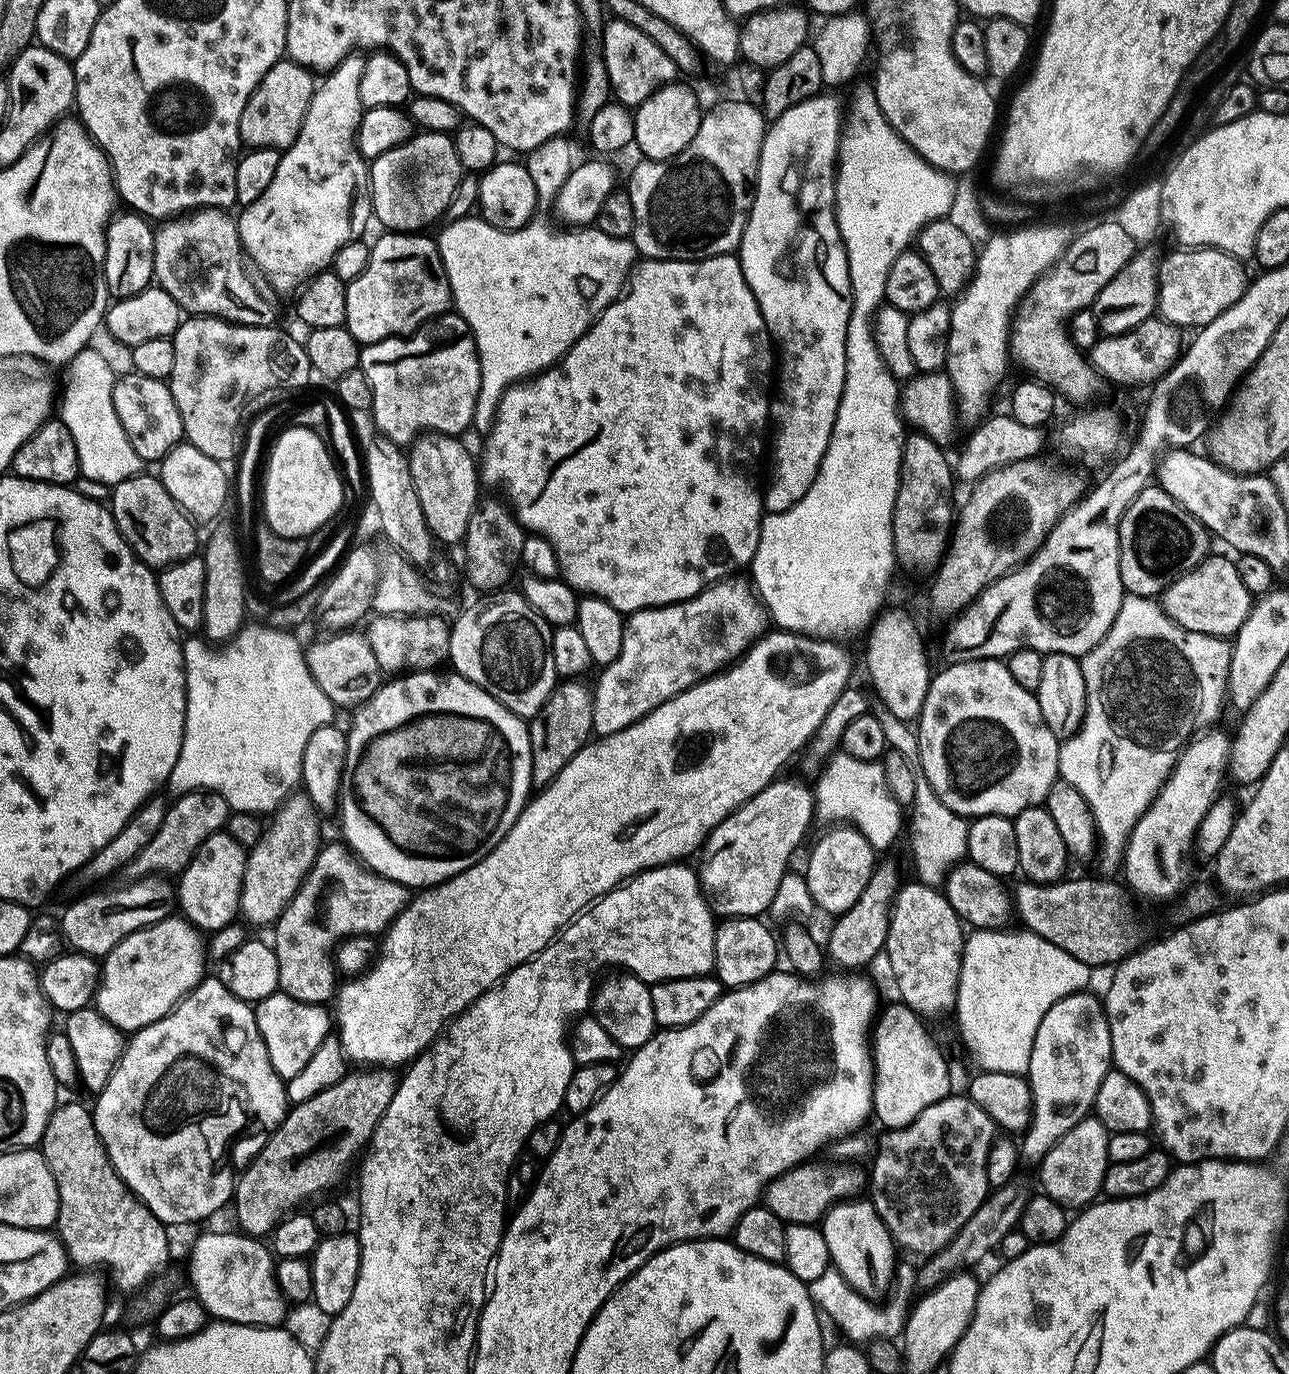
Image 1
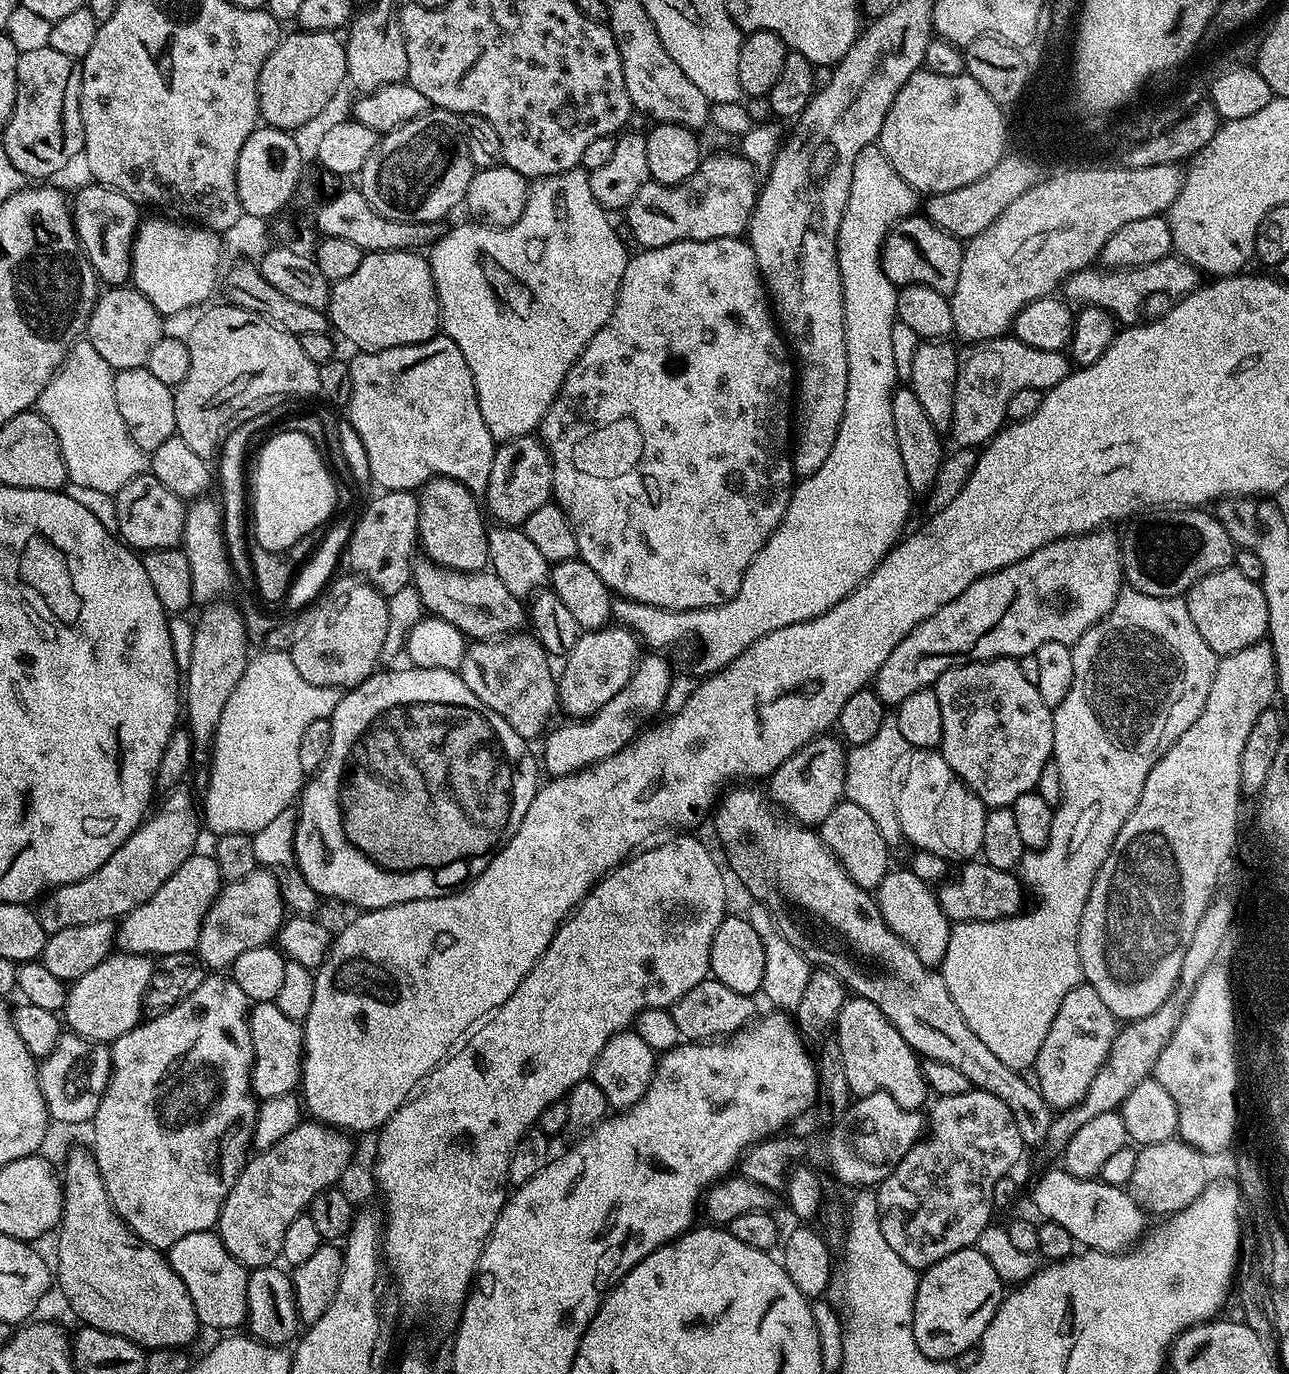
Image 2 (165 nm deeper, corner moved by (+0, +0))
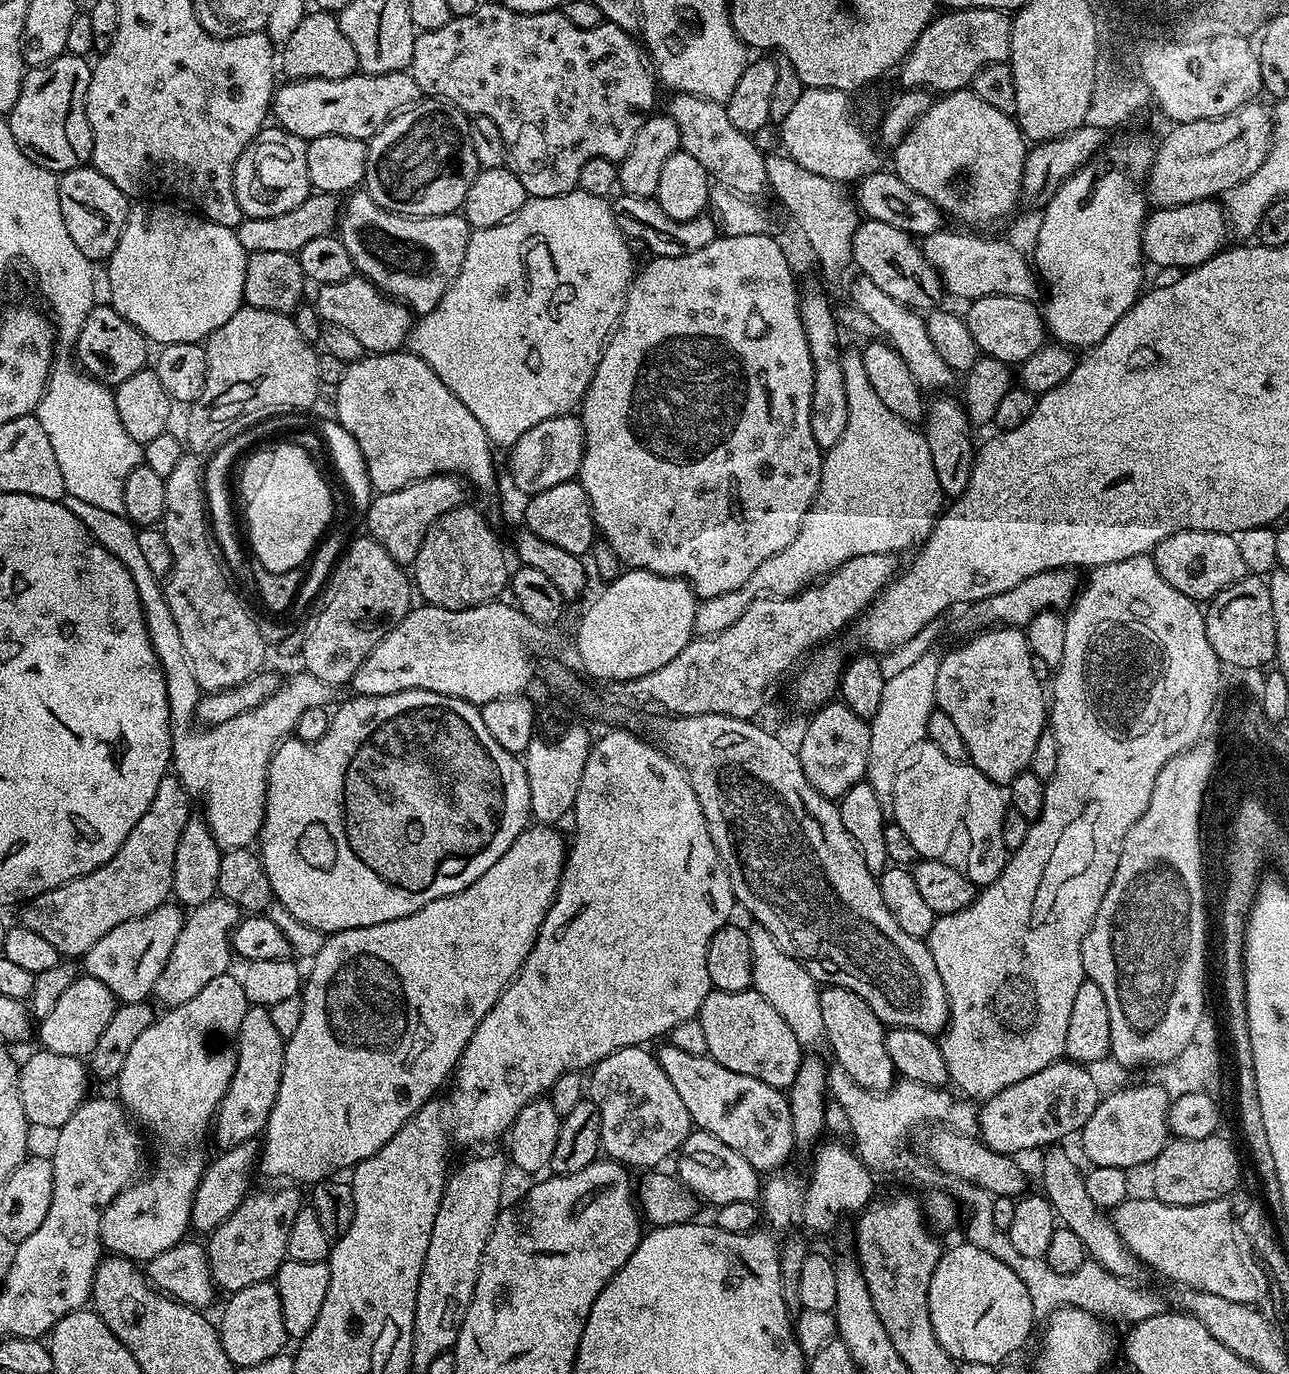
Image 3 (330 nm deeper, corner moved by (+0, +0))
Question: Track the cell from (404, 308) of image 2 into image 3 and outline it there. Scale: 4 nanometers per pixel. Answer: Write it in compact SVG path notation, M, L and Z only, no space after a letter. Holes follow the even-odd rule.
M353 274L346 282L321 284L315 289L314 307L324 324L342 326L362 342L365 353L399 352L405 347L408 333L412 331L414 316L405 305L391 296L385 296L366 277Z

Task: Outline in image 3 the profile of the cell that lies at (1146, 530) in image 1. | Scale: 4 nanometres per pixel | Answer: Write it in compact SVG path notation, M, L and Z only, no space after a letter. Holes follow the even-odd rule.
M1182 530L1158 542L1150 555L1154 566L1158 566L1158 574L1162 574L1162 578L1166 578L1166 582L1170 582L1174 590L1182 590L1186 598L1197 602L1211 600L1222 590L1249 575L1246 562L1242 562L1242 553L1238 550L1236 536L1227 532Z

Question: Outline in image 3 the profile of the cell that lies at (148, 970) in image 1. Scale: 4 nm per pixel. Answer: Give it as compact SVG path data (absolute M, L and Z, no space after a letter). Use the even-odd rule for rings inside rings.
M87 974L77 975L76 981L66 989L66 994L58 998L54 1010L50 1010L50 1014L46 1014L46 1018L39 1021L39 1047L54 1054L91 1057L94 1046L98 1046L98 1037L102 1030L106 1030L110 1018L114 1018L116 1007L118 1007L116 995L102 982L98 982L98 978Z

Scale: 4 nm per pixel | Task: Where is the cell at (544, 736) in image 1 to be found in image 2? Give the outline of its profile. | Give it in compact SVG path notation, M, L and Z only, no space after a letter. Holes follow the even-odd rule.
M623 626L581 631L578 642L574 642L574 650L563 657L564 669L558 672L559 711L564 711L568 718L587 718L602 710L602 706L630 682L642 656L640 648L640 637Z

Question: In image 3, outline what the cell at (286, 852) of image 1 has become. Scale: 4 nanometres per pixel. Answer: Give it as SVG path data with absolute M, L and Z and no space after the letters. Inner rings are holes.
M219 894L185 915L182 930L178 930L178 938L174 941L174 950L170 950L170 958L166 958L166 966L162 966L162 974L158 974L158 982L154 982L152 987L152 996L160 999L165 1009L190 1002L206 982L225 975L231 969L228 967L234 961L232 932L241 919L241 908Z

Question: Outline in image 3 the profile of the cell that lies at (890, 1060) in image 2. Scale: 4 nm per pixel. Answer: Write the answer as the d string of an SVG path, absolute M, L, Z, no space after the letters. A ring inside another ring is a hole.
M830 984L820 988L820 1009L822 1010L823 1039L828 1040L832 1052L836 1055L835 1063L858 1086L871 1092L886 1092L897 1079L894 1062L890 1062L890 1054L886 1054L886 1025L866 1006L866 1002L854 990L843 988L837 984Z

